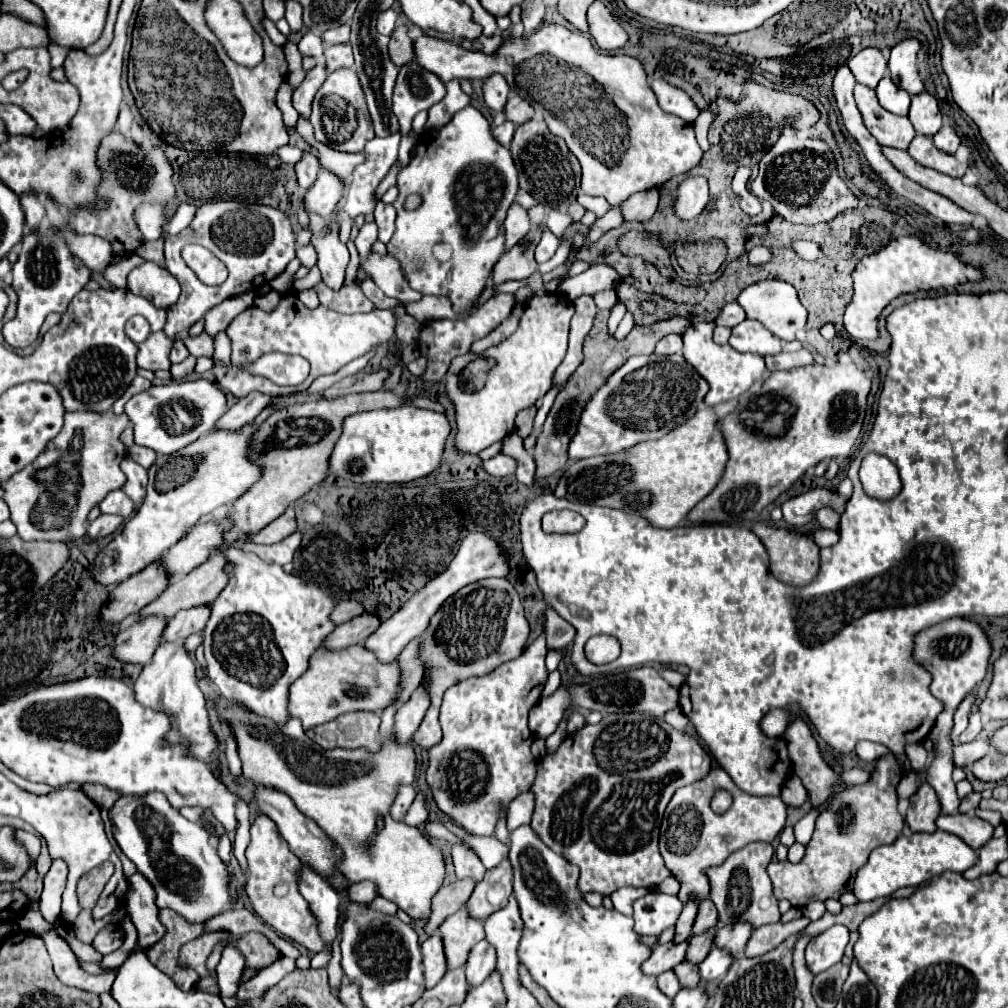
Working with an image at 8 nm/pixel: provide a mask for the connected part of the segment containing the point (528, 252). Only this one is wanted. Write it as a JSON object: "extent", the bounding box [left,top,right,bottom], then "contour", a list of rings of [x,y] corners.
{"extent":[494,225,544,285],"contour":[[[532,225],[530,233],[498,259],[498,263],[494,265],[496,285],[508,279],[516,279],[516,281],[528,279],[538,269],[538,263],[534,259],[534,249],[542,237],[542,231],[544,231],[544,225]]]}

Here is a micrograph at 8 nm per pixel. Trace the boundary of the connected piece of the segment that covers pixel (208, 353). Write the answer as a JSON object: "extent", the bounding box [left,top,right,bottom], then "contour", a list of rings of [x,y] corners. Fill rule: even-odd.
{"extent":[184,331,214,359],"contour":[[[204,331],[198,337],[184,337],[184,345],[194,357],[210,357],[214,359],[214,339]]]}

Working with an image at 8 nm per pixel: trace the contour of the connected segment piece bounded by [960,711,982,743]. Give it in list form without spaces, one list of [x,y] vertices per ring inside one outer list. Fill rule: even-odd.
[[[972,711],[970,713],[970,725],[968,729],[960,735],[960,743],[970,743],[972,739],[976,739],[982,731],[982,723],[980,723],[980,713],[978,711]]]

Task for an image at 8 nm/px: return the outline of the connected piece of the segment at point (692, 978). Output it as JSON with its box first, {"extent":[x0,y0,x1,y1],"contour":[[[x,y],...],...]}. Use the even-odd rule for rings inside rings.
{"extent":[674,961,698,989],"contour":[[[682,961],[680,965],[674,967],[674,973],[680,981],[680,987],[684,989],[692,989],[698,985],[698,965],[688,965],[688,961]]]}

